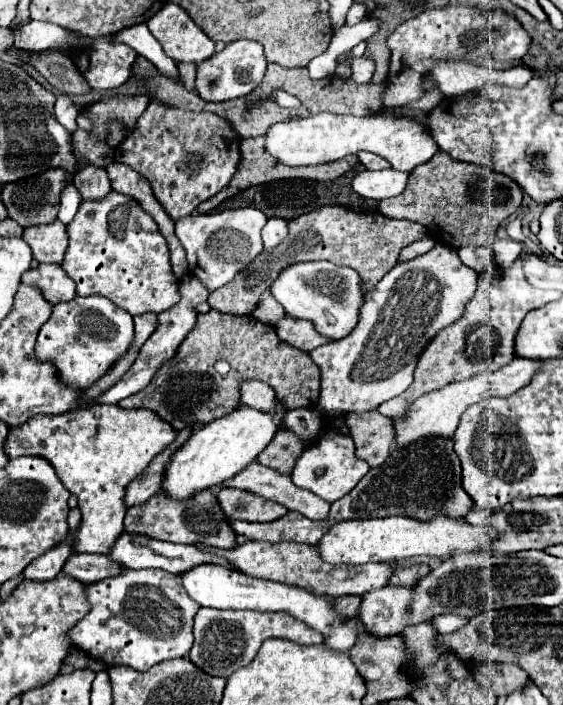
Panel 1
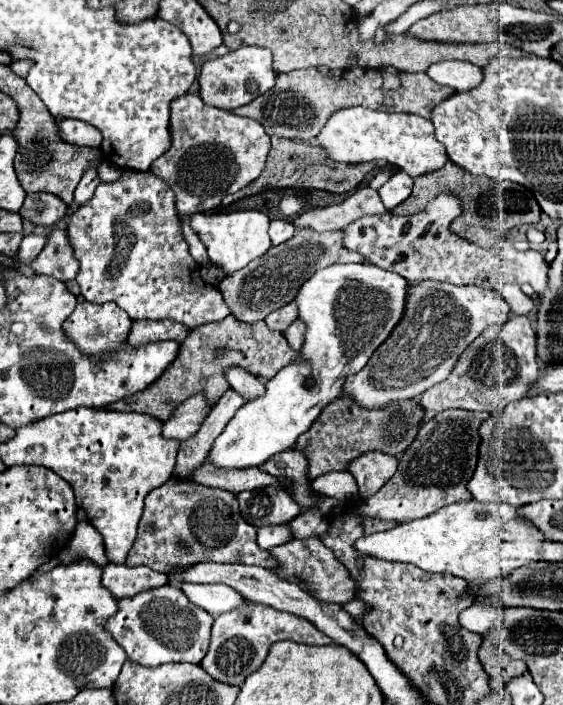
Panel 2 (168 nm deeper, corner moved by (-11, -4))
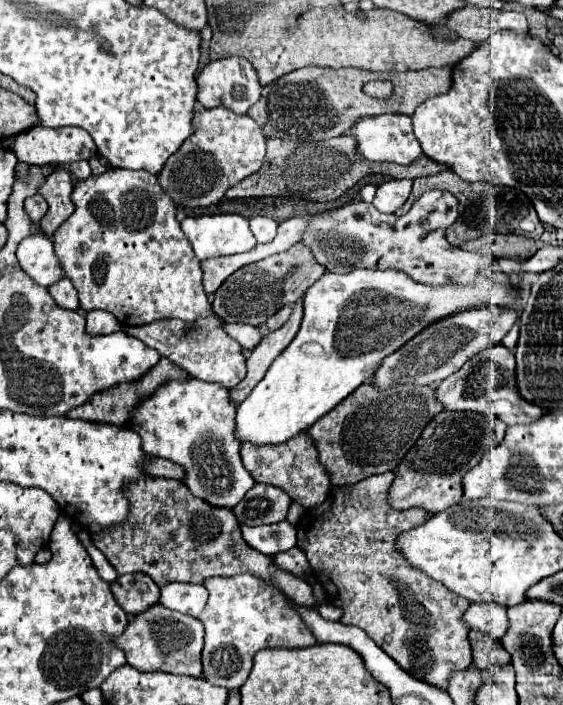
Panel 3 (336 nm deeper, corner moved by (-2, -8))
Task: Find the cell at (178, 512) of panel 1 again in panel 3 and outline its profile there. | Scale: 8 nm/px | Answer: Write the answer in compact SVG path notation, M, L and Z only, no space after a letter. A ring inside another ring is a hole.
M143 479L127 491L131 511L125 523L111 527L93 537L95 547L107 557L119 575L147 573L163 587L171 581L203 583L209 577L233 577L245 571L279 587L299 605L315 605L307 581L279 569L271 555L263 555L249 547L241 535L237 519L227 507L215 507L195 497L183 481L175 479Z

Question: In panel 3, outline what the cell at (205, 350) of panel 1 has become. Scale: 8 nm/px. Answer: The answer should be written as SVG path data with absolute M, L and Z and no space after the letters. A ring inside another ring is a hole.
M161 357L161 361L159 361L151 371L147 371L139 381L135 381L135 383L121 383L121 385L117 385L117 387L111 387L111 389L107 389L107 391L101 391L101 393L93 395L85 405L71 409L71 411L67 413L67 417L73 417L73 419L87 419L87 421L99 421L99 423L111 423L111 425L125 425L125 423L131 419L133 409L135 409L141 401L149 399L149 395L153 395L163 383L173 381L173 379L191 379L191 375L189 375L185 369L181 369L179 365L171 363L167 357Z

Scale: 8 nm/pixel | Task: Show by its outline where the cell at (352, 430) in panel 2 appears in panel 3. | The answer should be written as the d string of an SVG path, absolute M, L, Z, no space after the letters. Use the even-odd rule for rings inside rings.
M363 383L357 387L335 411L329 411L319 423L307 429L313 439L319 463L331 477L331 485L345 487L355 485L371 475L393 471L403 455L411 449L415 439L421 435L423 427L443 411L435 403L433 387L393 387L387 391L377 391L373 385Z

